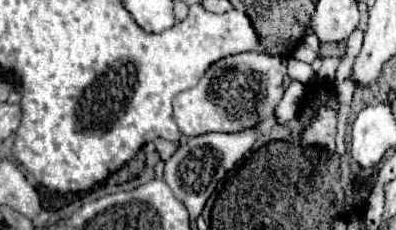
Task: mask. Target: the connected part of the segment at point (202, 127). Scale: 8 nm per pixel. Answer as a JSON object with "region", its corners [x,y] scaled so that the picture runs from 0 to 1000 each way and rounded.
{"region":[[[611,226],[611,235],[591,235],[591,243],[571,243],[551,270],[540,270],[520,322],[505,339],[505,357],[449,409],[449,435],[439,426],[439,522],[455,557],[455,574],[465,591],[505,591],[505,583],[525,583],[525,574],[606,574],[616,557],[646,557],[667,513],[692,504],[692,470],[702,461],[702,443],[712,435],[717,409],[717,374],[712,348],[722,330],[722,252],[712,243],[687,243],[672,226]]]}

